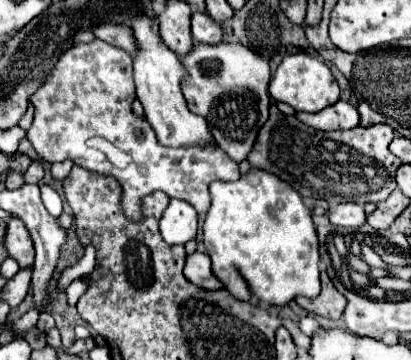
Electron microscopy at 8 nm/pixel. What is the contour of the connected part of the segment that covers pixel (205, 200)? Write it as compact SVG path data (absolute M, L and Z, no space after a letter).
M93 40L89 44L75 44L71 46L53 68L49 80L31 96L31 102L35 106L33 124L27 130L27 140L37 150L39 158L53 164L59 160L71 160L77 166L107 174L117 178L117 182L123 188L123 212L131 220L141 220L141 198L161 190L169 198L181 198L187 200L197 212L207 212L211 204L209 196L209 184L213 180L239 180L239 168L237 162L229 160L221 148L167 148L161 146L155 138L153 128L145 118L139 118L133 114L131 104L137 98L133 88L133 74L131 74L133 58L103 40Z

